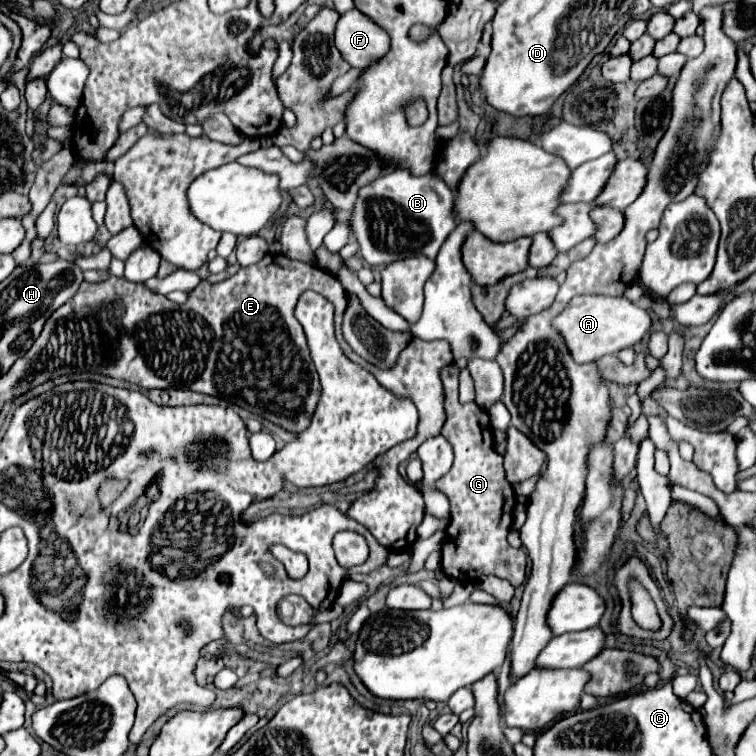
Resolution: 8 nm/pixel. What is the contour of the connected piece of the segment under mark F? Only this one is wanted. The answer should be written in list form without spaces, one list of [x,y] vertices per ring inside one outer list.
[[[357,8],[345,12],[335,28],[335,44],[353,68],[367,68],[389,52],[389,36]]]

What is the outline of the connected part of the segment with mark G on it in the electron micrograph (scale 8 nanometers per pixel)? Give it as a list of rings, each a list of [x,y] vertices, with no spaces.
[[[455,364],[441,368],[439,376],[445,390],[445,424],[441,434],[451,442],[455,460],[451,470],[435,482],[435,488],[443,492],[451,502],[451,522],[445,530],[445,542],[441,548],[443,572],[455,580],[467,580],[481,574],[493,574],[509,580],[515,588],[525,582],[527,556],[523,550],[515,550],[507,544],[507,532],[511,530],[513,514],[513,488],[503,472],[503,456],[493,448],[493,434],[489,426],[489,414],[475,402],[461,404],[455,388]]]

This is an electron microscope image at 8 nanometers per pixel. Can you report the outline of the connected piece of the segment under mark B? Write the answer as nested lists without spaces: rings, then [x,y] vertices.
[[[397,168],[361,186],[357,196],[349,216],[349,228],[363,258],[371,266],[391,264],[413,254],[425,254],[435,260],[439,248],[457,226],[453,216],[453,190],[449,190],[435,170],[425,176],[415,176],[409,168]]]

